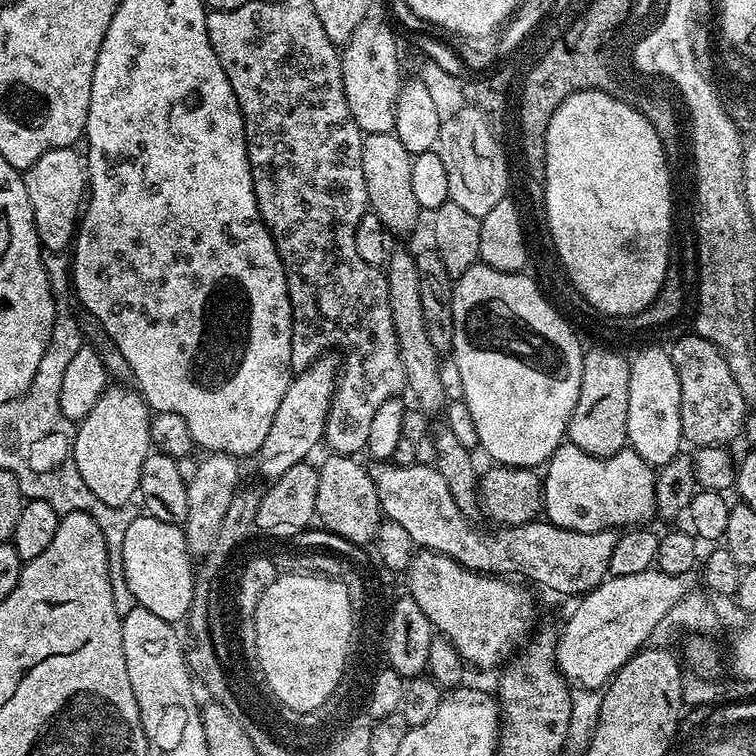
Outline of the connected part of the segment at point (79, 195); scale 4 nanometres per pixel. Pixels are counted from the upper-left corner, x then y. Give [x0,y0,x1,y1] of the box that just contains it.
[23,147,86,253]

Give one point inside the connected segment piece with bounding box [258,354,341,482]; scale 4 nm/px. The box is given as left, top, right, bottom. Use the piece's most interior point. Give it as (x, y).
(298, 428)

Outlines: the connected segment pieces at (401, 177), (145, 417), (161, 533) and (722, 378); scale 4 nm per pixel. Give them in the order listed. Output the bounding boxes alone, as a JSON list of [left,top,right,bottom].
[[362,131,422,233],[74,386,150,508],[122,514,197,622],[670,334,746,448]]

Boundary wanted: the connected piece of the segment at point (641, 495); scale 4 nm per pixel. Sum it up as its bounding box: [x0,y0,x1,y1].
[542,442,656,532]

